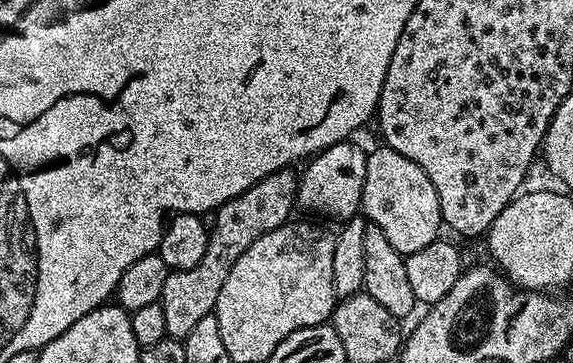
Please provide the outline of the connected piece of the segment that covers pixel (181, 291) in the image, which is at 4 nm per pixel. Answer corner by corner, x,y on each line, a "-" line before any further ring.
293,169
277,170
272,176
264,176
248,192
228,200
213,215
214,226
209,227
210,239
208,252
204,252
204,260
196,264
196,268
172,270
168,280
164,280
162,307
164,308
164,328
171,338
185,340
188,332
196,328
199,320
214,313
216,299
220,296
220,288
224,288
224,280
228,280
228,272
232,272
232,264
244,256
244,251
252,240
264,236
264,232
272,232
272,228
280,228
291,221
293,210
298,200
299,175

